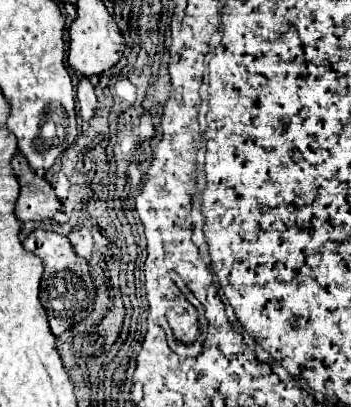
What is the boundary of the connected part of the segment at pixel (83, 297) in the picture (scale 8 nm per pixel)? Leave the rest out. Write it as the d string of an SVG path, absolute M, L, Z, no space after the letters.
M35 230L23 242L23 248L27 252L37 254L43 260L45 272L43 272L43 278L41 278L41 304L47 310L53 334L61 336L65 330L69 330L71 326L85 320L93 310L95 288L93 288L93 282L89 278L89 266L81 256L77 256L73 252L73 248L69 244L69 238L61 236L57 232Z

